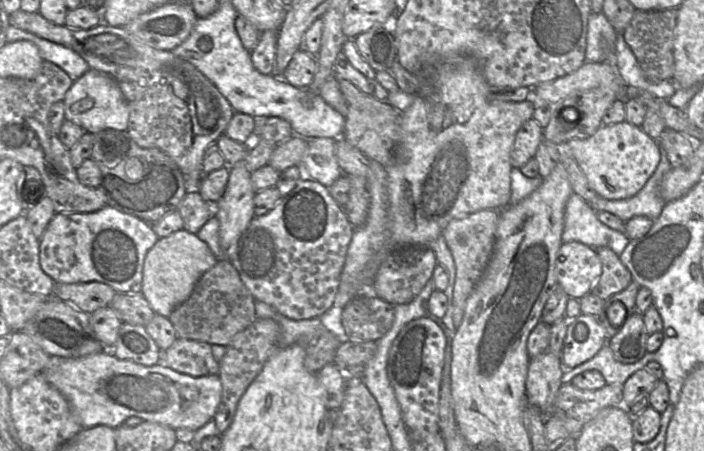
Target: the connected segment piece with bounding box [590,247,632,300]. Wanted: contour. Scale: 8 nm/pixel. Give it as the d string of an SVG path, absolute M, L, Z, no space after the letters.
M608 247L595 249L602 264L602 272L590 294L603 300L624 290L632 281L629 270L622 263L620 256Z

